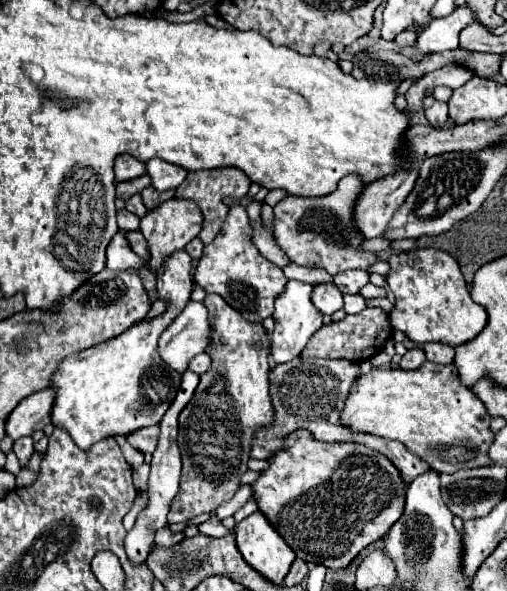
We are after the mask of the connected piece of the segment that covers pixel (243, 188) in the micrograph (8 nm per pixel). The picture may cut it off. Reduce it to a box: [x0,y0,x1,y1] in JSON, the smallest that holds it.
[175,168,251,244]

